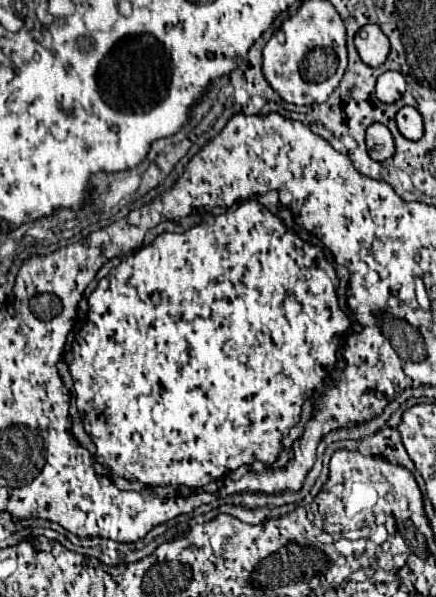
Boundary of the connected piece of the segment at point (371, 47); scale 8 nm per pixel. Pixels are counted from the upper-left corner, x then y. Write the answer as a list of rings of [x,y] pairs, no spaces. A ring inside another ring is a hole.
[[[364,25],[358,33],[356,33],[356,49],[358,55],[362,57],[362,61],[370,67],[380,67],[384,65],[388,53],[390,53],[390,43],[388,37],[380,31],[378,25]]]

